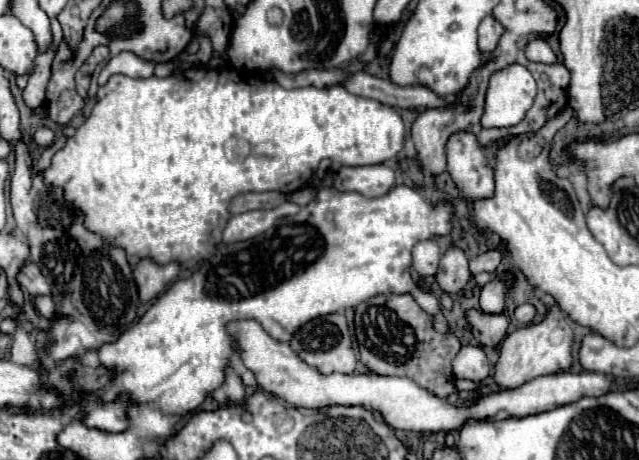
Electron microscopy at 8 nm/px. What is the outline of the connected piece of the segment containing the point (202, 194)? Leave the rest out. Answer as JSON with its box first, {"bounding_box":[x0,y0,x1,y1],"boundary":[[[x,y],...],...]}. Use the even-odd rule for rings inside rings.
{"bounding_box":[43,68,404,268],"boundary":[[[186,68],[186,70],[178,70],[176,74],[172,74],[168,78],[150,76],[144,80],[116,74],[108,80],[106,86],[98,88],[98,102],[94,104],[90,118],[76,130],[76,134],[72,138],[68,138],[66,146],[54,154],[50,168],[43,173],[43,180],[48,186],[62,188],[64,200],[74,204],[84,214],[84,226],[90,232],[102,236],[108,244],[122,248],[126,252],[128,264],[132,268],[144,258],[150,258],[152,262],[156,262],[160,266],[176,262],[176,264],[180,264],[180,268],[194,268],[198,262],[210,258],[214,254],[216,244],[222,240],[222,230],[230,218],[228,204],[234,196],[244,194],[244,192],[266,192],[266,190],[292,194],[294,190],[300,190],[308,184],[308,180],[312,178],[312,174],[318,168],[322,158],[336,160],[342,166],[368,166],[368,164],[378,164],[378,162],[396,158],[398,152],[402,150],[402,144],[404,144],[404,122],[398,116],[398,112],[386,104],[376,102],[376,100],[350,94],[344,86],[286,90],[272,80],[254,78],[254,74],[234,72],[232,68],[228,68],[228,70]]]}

